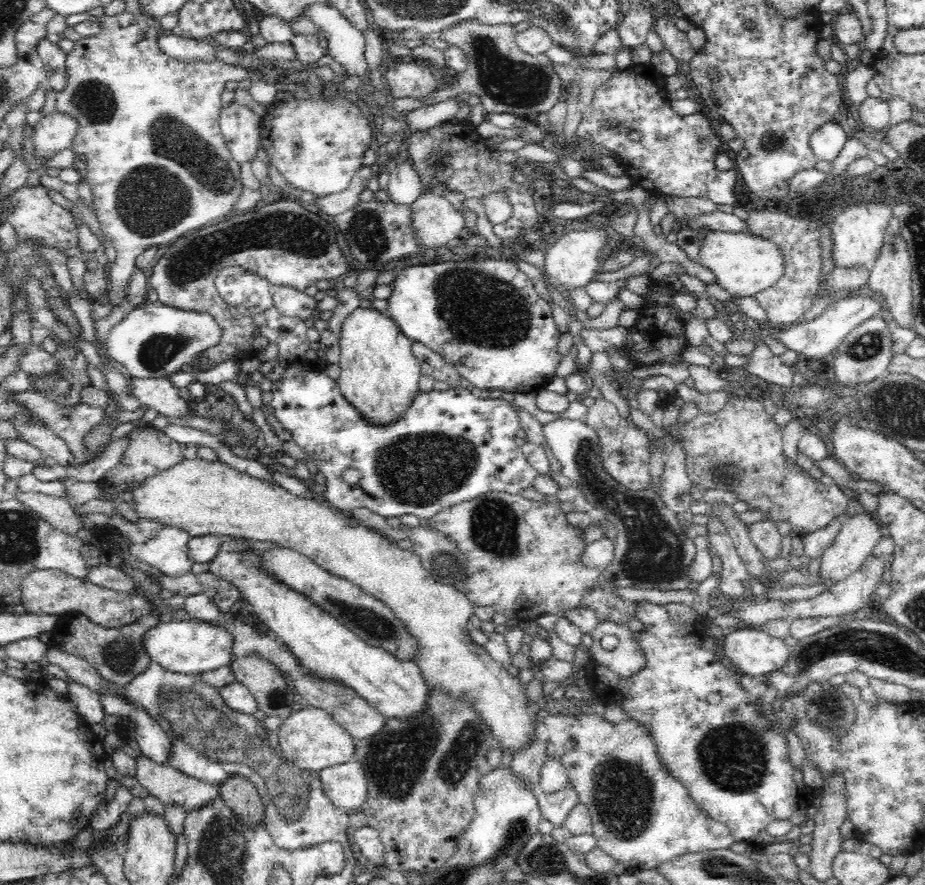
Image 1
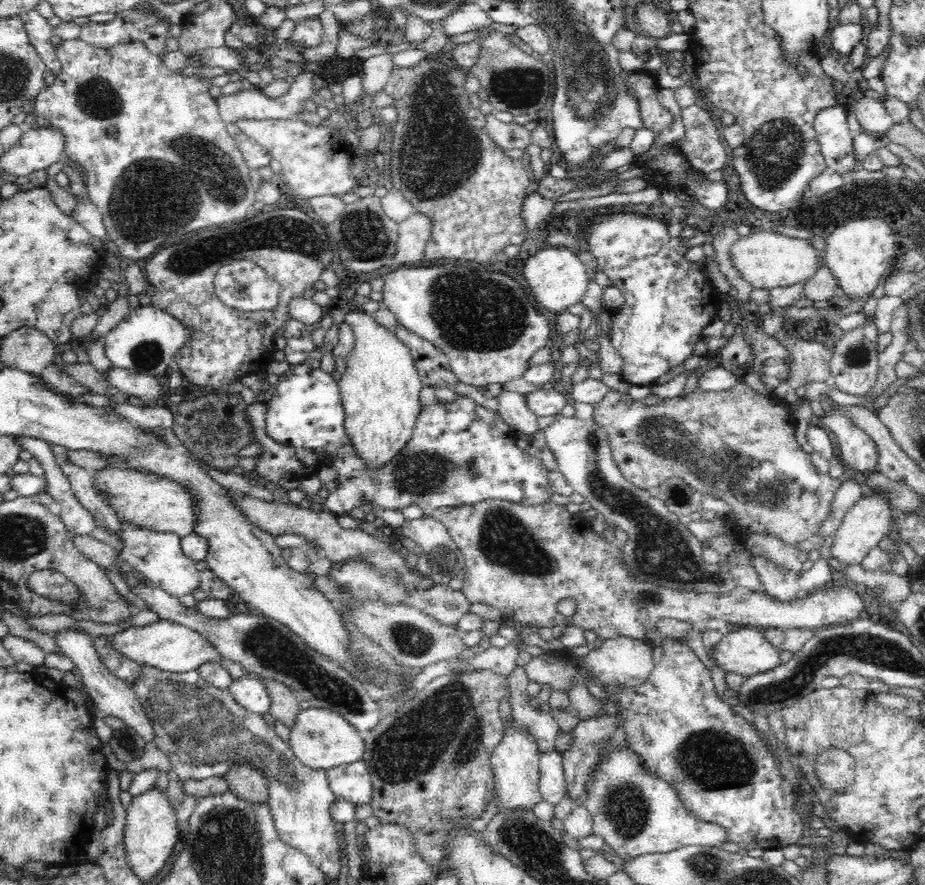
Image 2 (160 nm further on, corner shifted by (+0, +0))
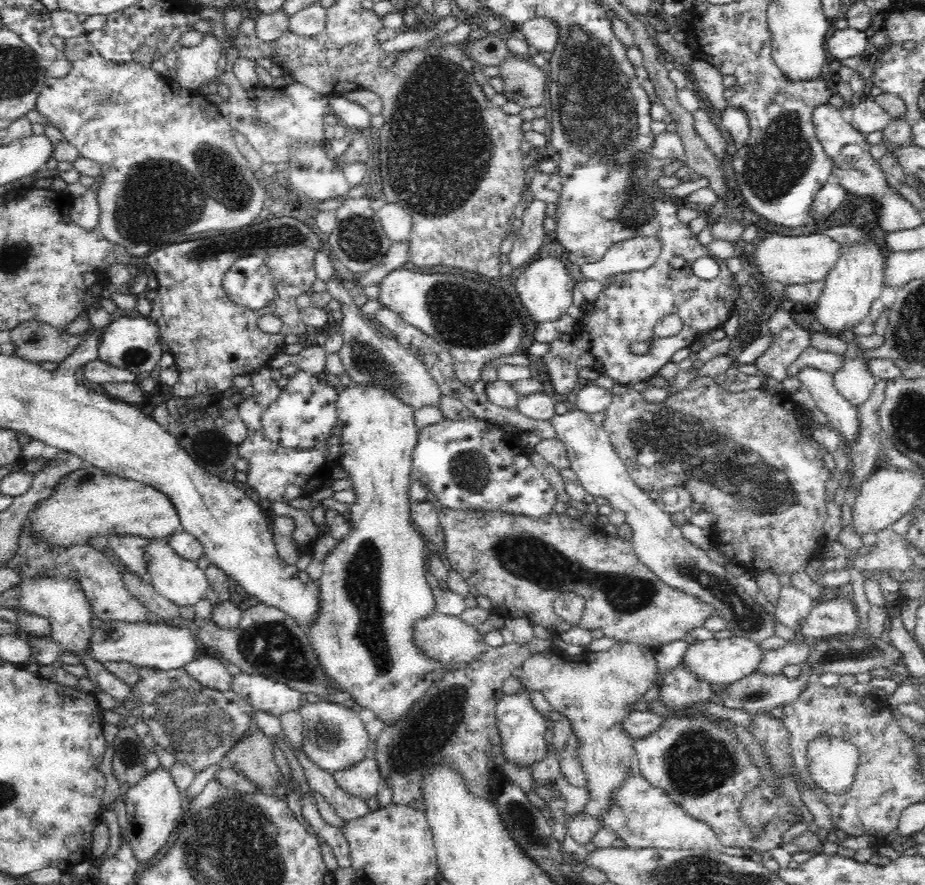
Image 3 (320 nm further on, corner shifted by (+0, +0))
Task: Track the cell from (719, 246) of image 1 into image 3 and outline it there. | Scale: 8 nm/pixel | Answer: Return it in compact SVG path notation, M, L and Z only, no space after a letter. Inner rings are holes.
M799 231L790 236L766 236L756 250L754 250L754 266L758 266L760 274L764 274L768 280L776 280L782 284L806 284L823 280L828 276L829 270L840 258L839 242L832 237L820 232Z

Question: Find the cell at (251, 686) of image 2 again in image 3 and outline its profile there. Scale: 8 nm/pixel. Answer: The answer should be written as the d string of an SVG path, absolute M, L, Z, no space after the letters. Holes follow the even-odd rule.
M244 671L235 674L231 690L255 709L278 717L290 710L299 711L302 706L302 694L298 690L261 674Z

